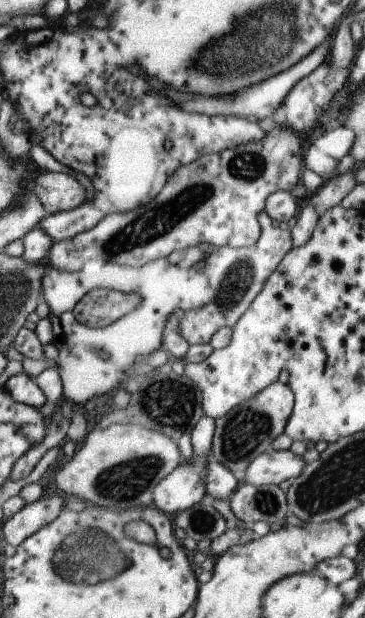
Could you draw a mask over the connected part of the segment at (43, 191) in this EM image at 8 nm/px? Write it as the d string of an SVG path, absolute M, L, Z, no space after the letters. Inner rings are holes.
M48 170L38 175L34 195L48 216L80 207L86 200L84 187L74 176Z

